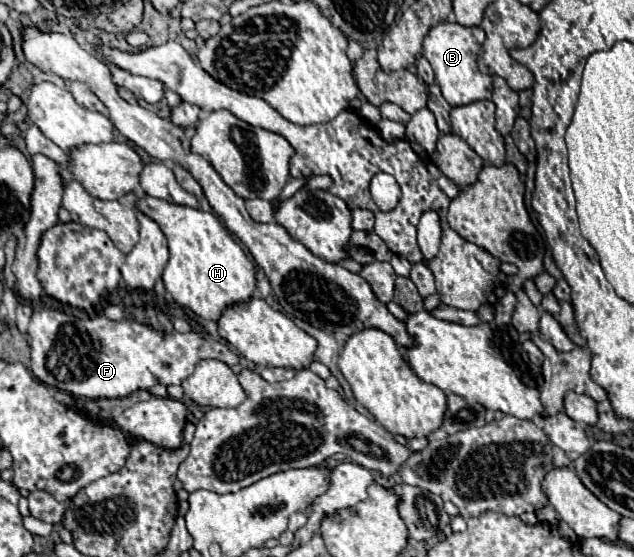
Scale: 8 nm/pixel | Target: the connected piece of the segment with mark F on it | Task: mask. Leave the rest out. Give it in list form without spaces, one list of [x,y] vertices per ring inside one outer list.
[[[40,309],[32,313],[30,327],[30,347],[32,347],[32,373],[46,385],[58,387],[76,397],[100,399],[100,397],[126,397],[138,389],[150,389],[156,383],[162,385],[182,385],[182,381],[194,371],[196,363],[202,359],[218,359],[226,365],[236,365],[238,355],[232,353],[224,343],[204,339],[194,331],[188,333],[164,333],[152,325],[138,323],[134,319],[112,321],[106,315],[96,315],[92,319],[78,319],[56,309]]]

